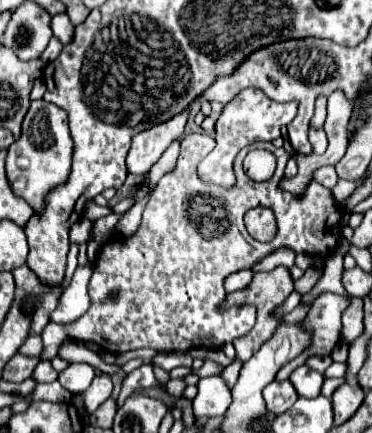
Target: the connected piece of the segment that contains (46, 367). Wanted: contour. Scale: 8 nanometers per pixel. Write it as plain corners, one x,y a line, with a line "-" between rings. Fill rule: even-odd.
41,361
41,363
35,367
35,371
33,371
33,377
37,379
37,383
51,383
51,381
57,379
57,375
59,375
59,373
51,367
49,361

